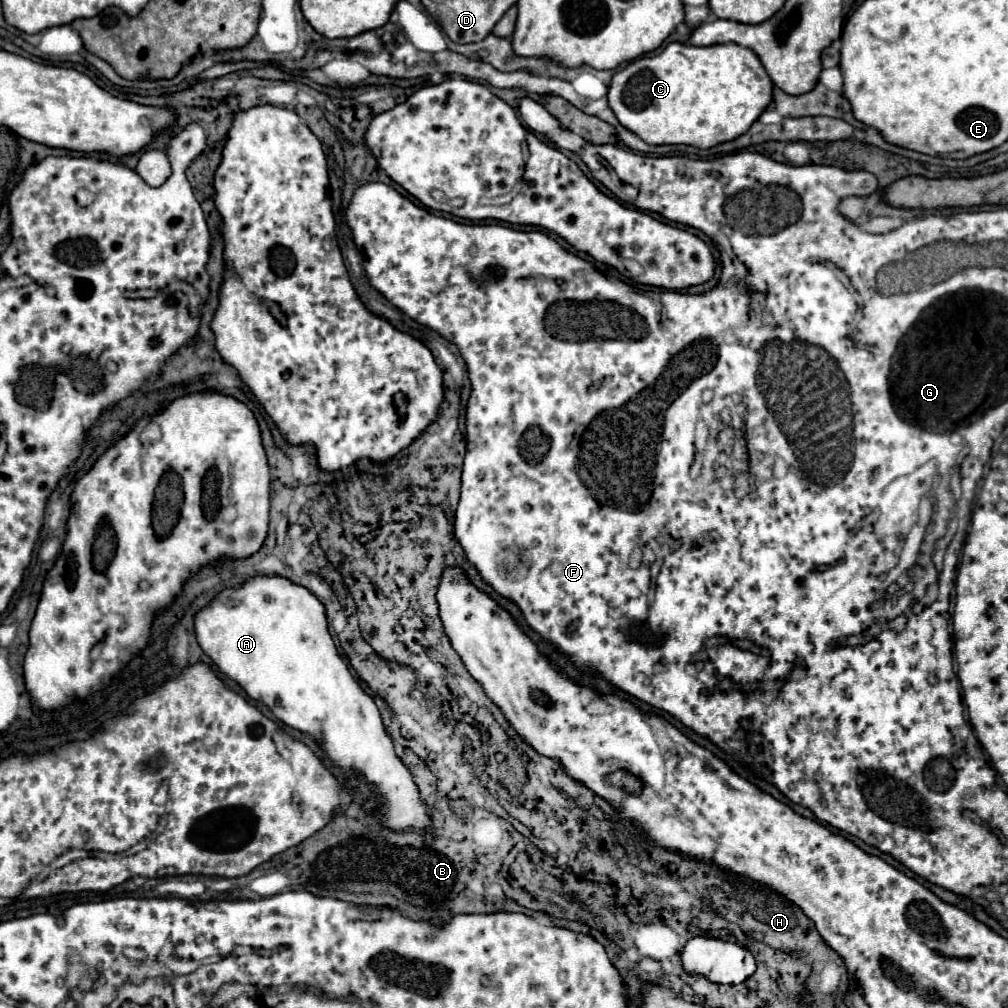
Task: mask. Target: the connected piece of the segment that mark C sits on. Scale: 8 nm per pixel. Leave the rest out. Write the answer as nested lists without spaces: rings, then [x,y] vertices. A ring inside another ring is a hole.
[[[669,43],[661,53],[639,57],[617,71],[611,79],[607,99],[619,123],[649,145],[683,143],[697,149],[709,149],[743,135],[767,109],[767,105],[771,103],[771,93],[773,83],[759,57],[743,45],[717,43],[695,47],[689,43]]]

